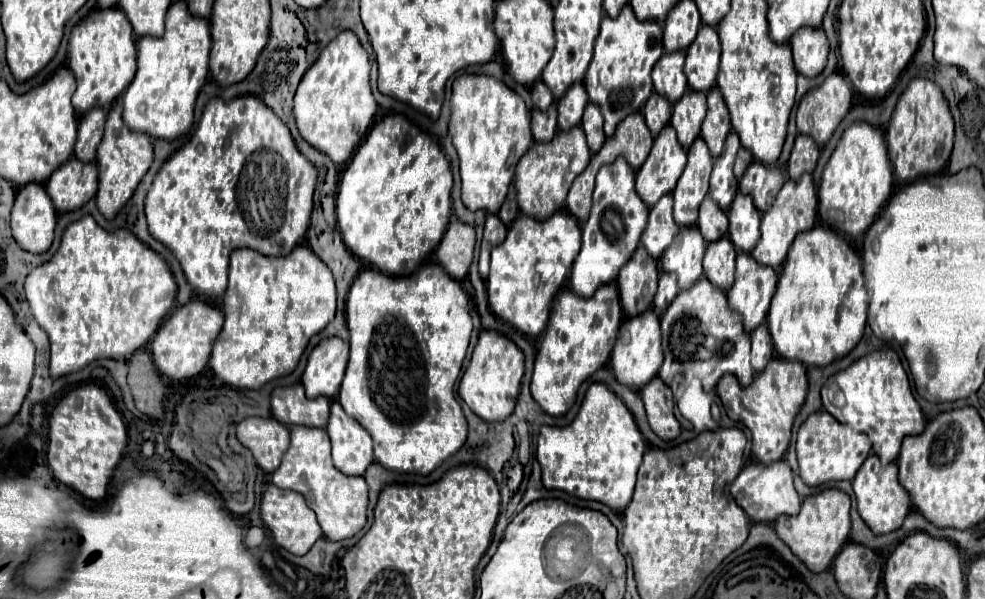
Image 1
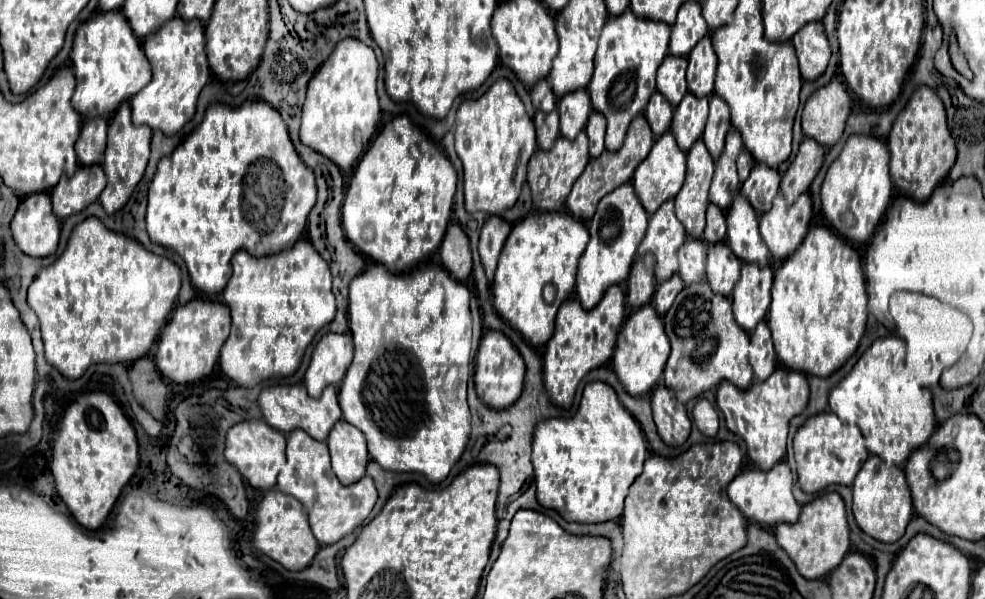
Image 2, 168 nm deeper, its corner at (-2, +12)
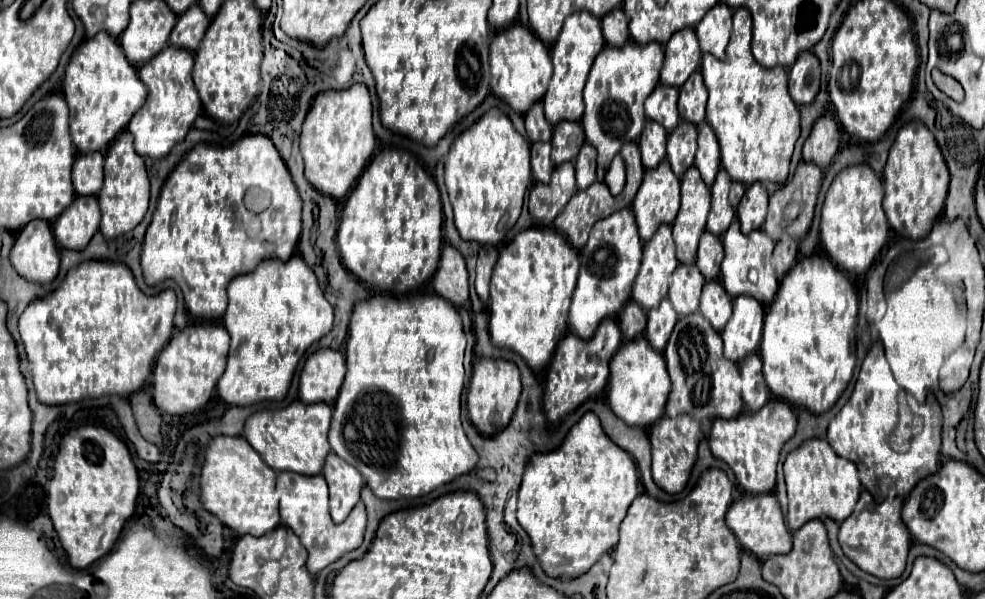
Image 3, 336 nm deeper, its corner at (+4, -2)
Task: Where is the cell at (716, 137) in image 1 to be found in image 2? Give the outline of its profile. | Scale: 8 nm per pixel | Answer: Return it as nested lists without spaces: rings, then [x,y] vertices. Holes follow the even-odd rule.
[[[711,95],[709,97],[709,119],[703,131],[703,141],[713,159],[719,159],[719,155],[723,153],[725,135],[729,129],[731,129],[731,117],[729,117],[727,103],[721,97]]]

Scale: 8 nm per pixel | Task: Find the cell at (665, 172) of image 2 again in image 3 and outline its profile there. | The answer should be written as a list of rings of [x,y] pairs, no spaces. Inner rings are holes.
[[[667,159],[655,169],[645,171],[631,209],[643,241],[649,241],[661,223],[673,223],[679,211],[679,179],[671,171]]]

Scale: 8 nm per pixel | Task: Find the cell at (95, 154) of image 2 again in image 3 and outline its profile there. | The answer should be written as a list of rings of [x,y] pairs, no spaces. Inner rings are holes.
[[[103,153],[77,155],[73,163],[73,185],[79,195],[97,195],[103,183]]]

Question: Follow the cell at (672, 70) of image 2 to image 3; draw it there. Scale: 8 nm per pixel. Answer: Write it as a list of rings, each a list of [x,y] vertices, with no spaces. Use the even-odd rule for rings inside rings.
[[[663,83],[657,85],[653,95],[649,95],[649,99],[645,101],[647,117],[661,123],[667,131],[673,131],[673,127],[677,127],[679,123],[677,97],[679,97],[679,89],[665,87]]]

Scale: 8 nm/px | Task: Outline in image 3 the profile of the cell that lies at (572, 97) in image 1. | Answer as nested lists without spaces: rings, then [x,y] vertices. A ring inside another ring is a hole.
[[[561,121],[553,129],[553,151],[551,159],[555,165],[561,165],[565,161],[573,161],[577,157],[577,151],[585,143],[585,133],[581,131],[581,123],[577,121]]]

